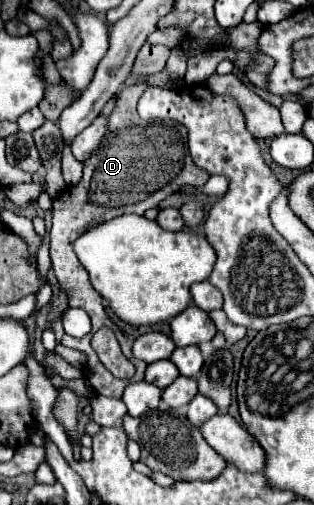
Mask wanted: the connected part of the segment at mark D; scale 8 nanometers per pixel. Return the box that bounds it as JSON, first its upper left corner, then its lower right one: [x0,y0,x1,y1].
[50,85,206,381]

